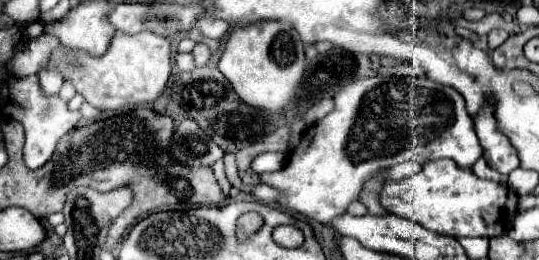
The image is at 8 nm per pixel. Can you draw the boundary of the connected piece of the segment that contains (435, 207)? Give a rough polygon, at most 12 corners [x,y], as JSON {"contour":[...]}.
{"contour":[[451,159],[379,191],[387,213],[449,237],[497,237],[517,195]]}

